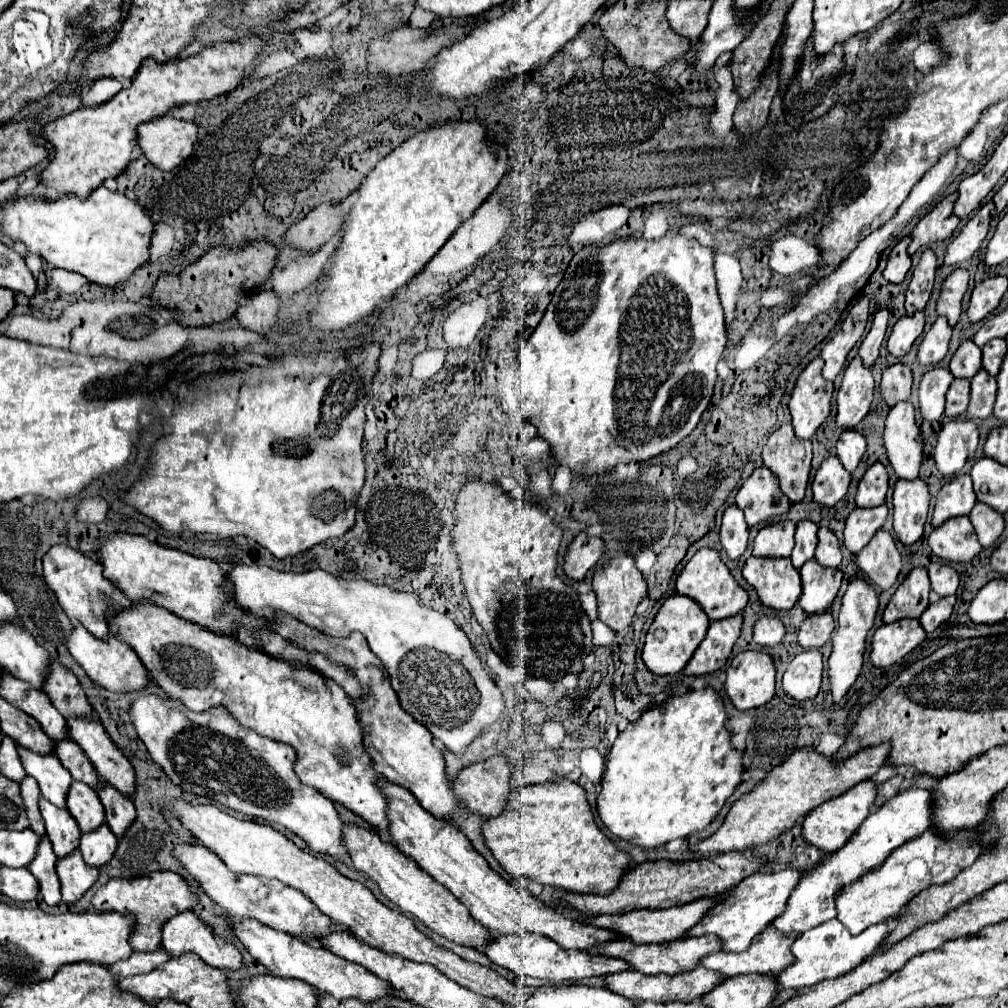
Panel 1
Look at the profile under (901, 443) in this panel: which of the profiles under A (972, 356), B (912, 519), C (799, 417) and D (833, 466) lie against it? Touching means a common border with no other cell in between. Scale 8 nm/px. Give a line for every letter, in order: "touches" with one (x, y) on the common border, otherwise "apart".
A: apart
B: touches (908, 479)
C: apart
D: apart

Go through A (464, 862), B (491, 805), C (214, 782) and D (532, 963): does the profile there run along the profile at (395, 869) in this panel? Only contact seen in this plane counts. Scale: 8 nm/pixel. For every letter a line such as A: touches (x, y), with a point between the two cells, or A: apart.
A: touches (441, 885)
B: apart
C: touches (344, 847)
D: touches (489, 942)

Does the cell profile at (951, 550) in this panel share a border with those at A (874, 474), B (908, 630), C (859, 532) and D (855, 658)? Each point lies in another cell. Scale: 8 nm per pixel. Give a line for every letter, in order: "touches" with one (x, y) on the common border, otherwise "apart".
A: apart
B: apart
C: apart
D: apart

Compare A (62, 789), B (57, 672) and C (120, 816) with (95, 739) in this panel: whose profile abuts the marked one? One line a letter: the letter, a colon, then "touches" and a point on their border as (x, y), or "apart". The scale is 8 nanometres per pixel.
A: apart
B: touches (80, 718)
C: touches (116, 789)

